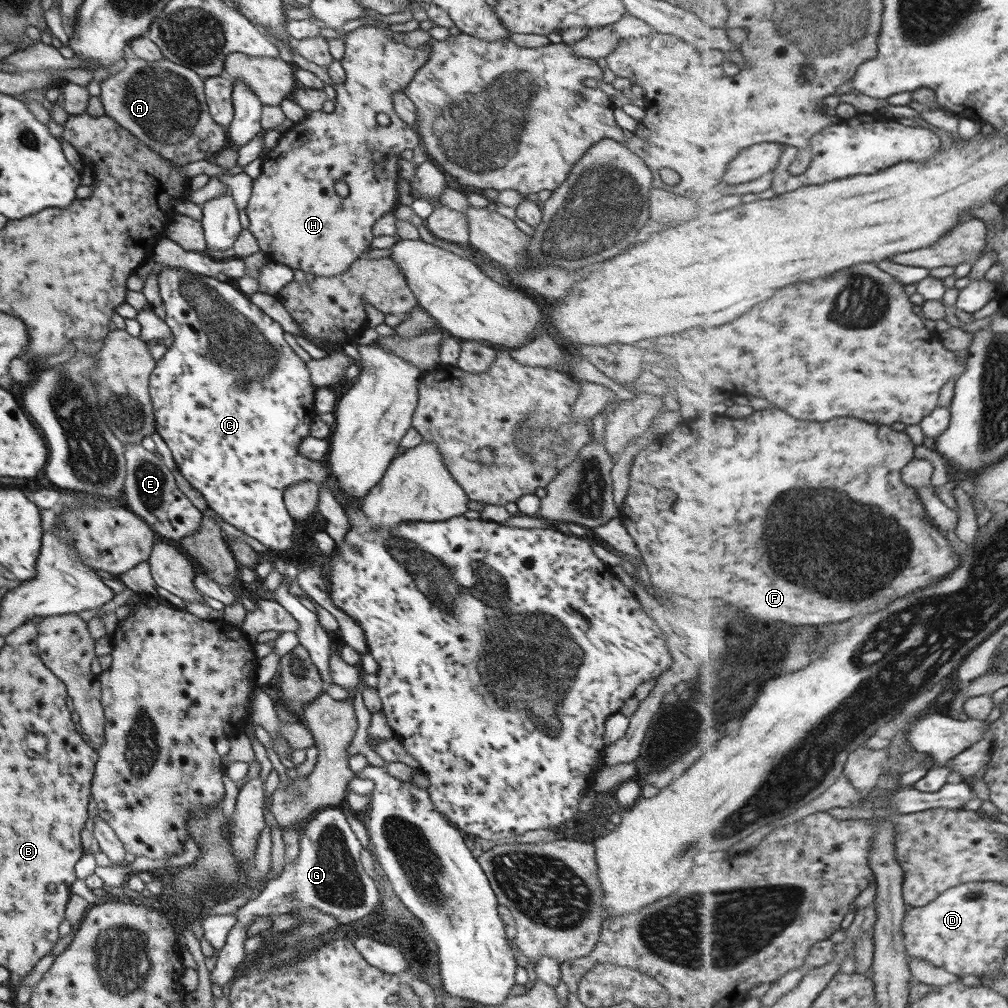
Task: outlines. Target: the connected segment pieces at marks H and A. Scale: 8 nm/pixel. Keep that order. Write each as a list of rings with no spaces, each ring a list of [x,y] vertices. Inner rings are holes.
[[[381,24],[381,26],[367,25],[367,27],[360,27],[353,31],[350,31],[343,35],[343,41],[345,42],[345,53],[341,60],[341,65],[345,70],[346,80],[340,85],[339,91],[336,93],[335,111],[332,114],[326,114],[324,111],[314,111],[311,115],[308,115],[304,120],[295,123],[292,127],[287,129],[281,137],[278,139],[277,145],[264,155],[263,159],[263,173],[260,174],[254,180],[254,186],[252,188],[252,195],[250,201],[248,201],[248,207],[246,207],[246,213],[248,214],[249,229],[252,235],[256,238],[259,248],[262,253],[268,256],[275,262],[281,262],[290,268],[295,270],[303,270],[304,272],[310,272],[314,276],[338,276],[346,272],[356,259],[359,259],[362,254],[371,249],[372,240],[375,238],[372,234],[372,226],[376,224],[376,221],[380,220],[384,214],[394,212],[396,202],[398,202],[398,187],[399,180],[399,160],[401,159],[402,152],[404,150],[412,150],[416,146],[422,144],[422,140],[415,128],[406,124],[395,111],[395,104],[393,103],[393,94],[395,92],[402,93],[403,90],[412,82],[413,76],[416,71],[424,64],[424,61],[429,57],[429,46],[421,46],[421,48],[410,48],[406,46],[402,41],[397,42],[389,30],[390,24]],[[378,114],[386,114],[389,124],[382,126],[376,119]],[[337,180],[346,182],[350,189],[350,194],[346,198],[341,198],[334,190],[334,183]]]
[[[126,60],[126,67],[100,81],[100,98],[105,114],[138,137],[148,148],[175,165],[210,160],[229,145],[227,127],[220,126],[209,113],[204,81],[186,65],[171,60]]]

